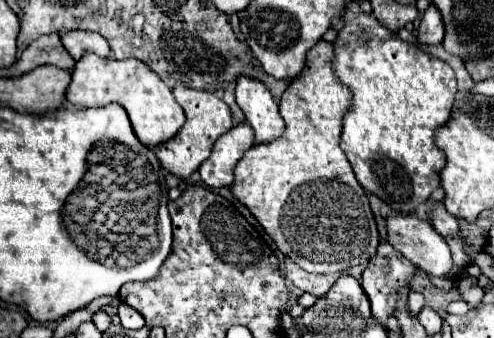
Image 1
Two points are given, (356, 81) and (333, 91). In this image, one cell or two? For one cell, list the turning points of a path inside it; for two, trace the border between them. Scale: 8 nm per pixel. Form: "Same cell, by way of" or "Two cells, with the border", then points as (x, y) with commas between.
Two cells, with the border (333, 43), (334, 74), (351, 92), (351, 104), (348, 110), (346, 110), (346, 114), (344, 114), (340, 146)

